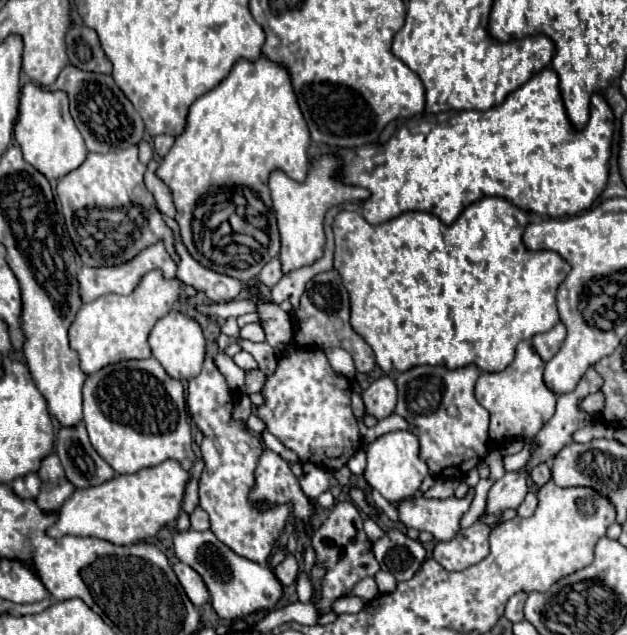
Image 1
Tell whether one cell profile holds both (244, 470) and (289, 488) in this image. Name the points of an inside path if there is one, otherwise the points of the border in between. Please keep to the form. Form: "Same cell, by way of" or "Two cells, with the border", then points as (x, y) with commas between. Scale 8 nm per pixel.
Two cells, with the border (265, 449), (255, 471), (255, 486), (251, 497), (257, 502), (267, 502), (268, 504), (291, 502), (293, 504), (292, 518)

